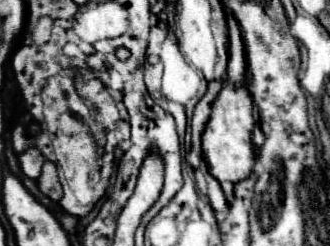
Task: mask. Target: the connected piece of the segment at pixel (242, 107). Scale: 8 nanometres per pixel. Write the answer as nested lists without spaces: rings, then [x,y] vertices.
[[[225,82],[221,94],[217,96],[211,118],[203,132],[203,156],[209,168],[209,174],[219,182],[241,182],[243,178],[249,178],[255,164],[255,146],[253,146],[253,100],[247,90],[243,88],[231,88],[229,82]]]

